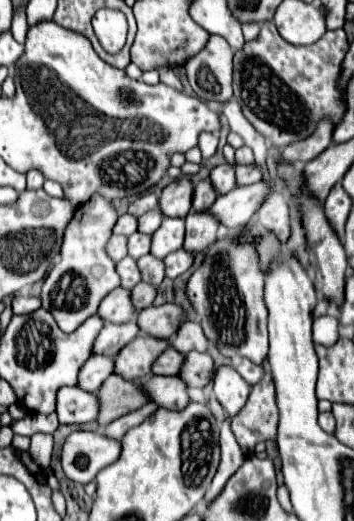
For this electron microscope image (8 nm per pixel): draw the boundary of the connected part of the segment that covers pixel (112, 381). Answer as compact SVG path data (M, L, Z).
M111 374L97 390L97 398L101 402L101 410L97 414L97 426L107 426L115 418L129 414L131 410L147 404L147 396L141 392L137 382L127 382L115 374Z

